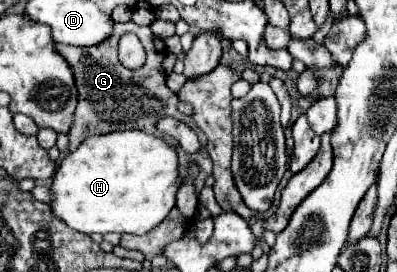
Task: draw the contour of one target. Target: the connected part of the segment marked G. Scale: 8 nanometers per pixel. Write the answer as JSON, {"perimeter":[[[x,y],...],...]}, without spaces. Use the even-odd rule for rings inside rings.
{"perimeter":[[[133,20],[113,22],[113,34],[101,44],[89,48],[55,44],[55,48],[71,66],[79,92],[73,126],[69,130],[69,150],[75,150],[91,134],[109,134],[115,130],[143,130],[147,134],[155,134],[155,122],[163,116],[173,116],[193,126],[193,122],[177,110],[179,100],[165,84],[165,44],[151,32],[149,26],[139,26]],[[123,32],[135,32],[145,48],[147,60],[137,70],[125,68],[117,58],[117,42]]]}

